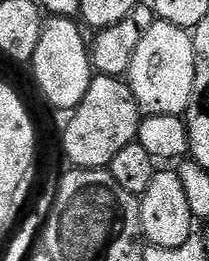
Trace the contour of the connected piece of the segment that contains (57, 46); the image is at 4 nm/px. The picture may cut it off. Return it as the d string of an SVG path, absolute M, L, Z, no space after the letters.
M47 16L30 62L34 79L45 99L65 113L77 108L94 76L86 39L84 41L77 26L79 24L73 18Z

